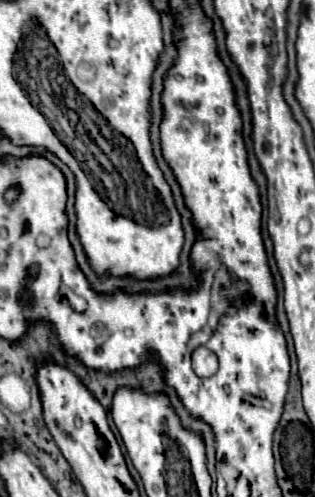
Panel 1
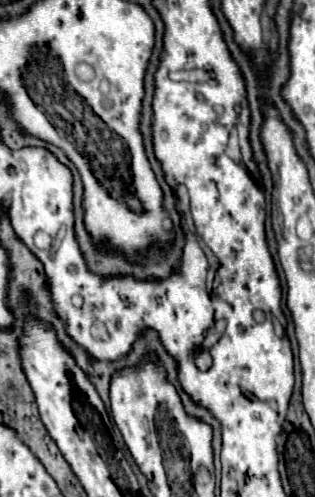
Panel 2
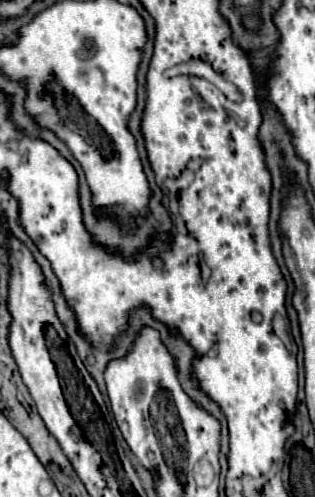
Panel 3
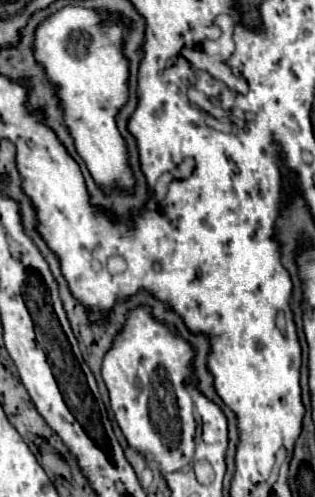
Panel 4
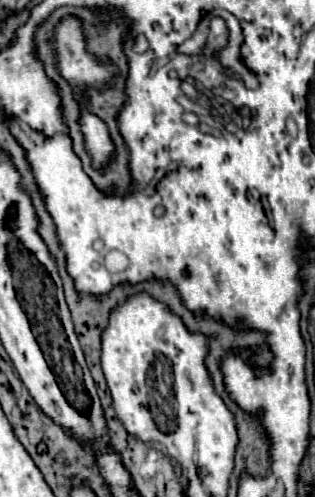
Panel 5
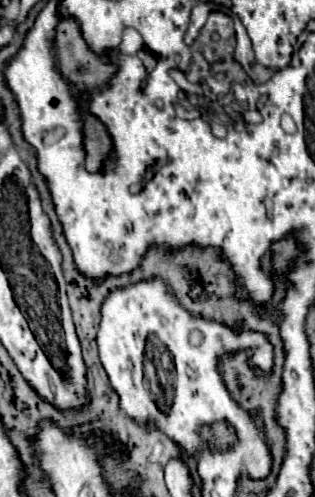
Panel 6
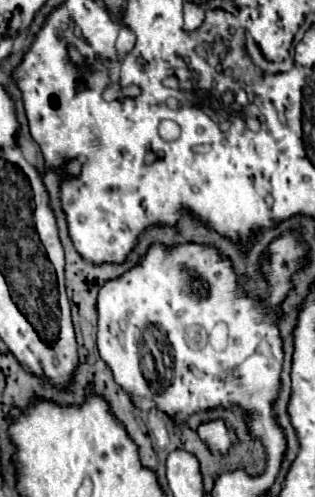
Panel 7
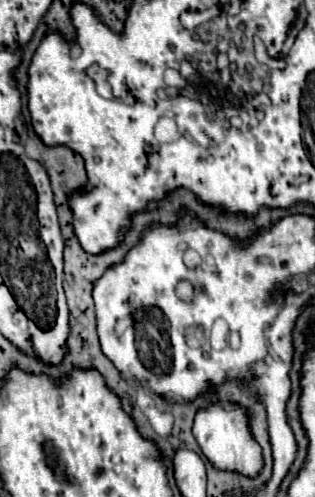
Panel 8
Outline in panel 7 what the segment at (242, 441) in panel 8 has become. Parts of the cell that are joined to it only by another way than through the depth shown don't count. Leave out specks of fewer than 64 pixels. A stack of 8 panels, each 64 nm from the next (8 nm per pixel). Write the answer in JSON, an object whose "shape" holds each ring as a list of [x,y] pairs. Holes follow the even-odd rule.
{"shape":[[[208,422],[208,424],[198,428],[198,434],[200,434],[202,440],[206,440],[206,444],[212,450],[218,450],[218,452],[228,450],[230,444],[232,444],[228,428],[224,426],[224,422]]]}

